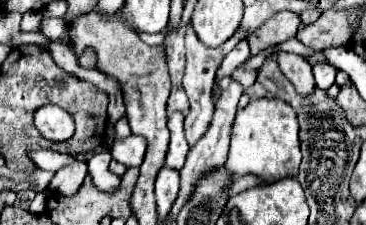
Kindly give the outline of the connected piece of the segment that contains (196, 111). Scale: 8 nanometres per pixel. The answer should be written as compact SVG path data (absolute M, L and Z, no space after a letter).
M189 27L187 37L185 37L185 45L187 45L187 67L185 67L185 77L183 77L183 89L185 89L185 93L187 93L189 101L191 101L191 111L189 111L189 115L185 117L185 137L187 137L187 143L189 143L189 145L195 145L195 143L201 139L201 135L207 131L209 121L211 121L211 117L213 117L213 107L215 107L215 101L213 101L213 85L215 85L217 65L219 65L219 63L223 61L223 57L225 57L239 41L243 41L243 39L245 39L245 35L243 35L243 31L239 29L229 41L225 41L225 43L223 43L221 47L217 47L217 51L215 51L215 49L205 47L205 45L197 39L195 31Z

